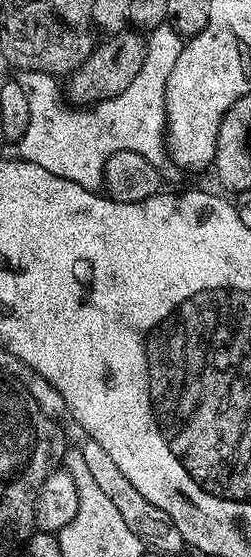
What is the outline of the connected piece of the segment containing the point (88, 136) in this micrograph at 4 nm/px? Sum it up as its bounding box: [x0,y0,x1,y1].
[16,24,184,192]

